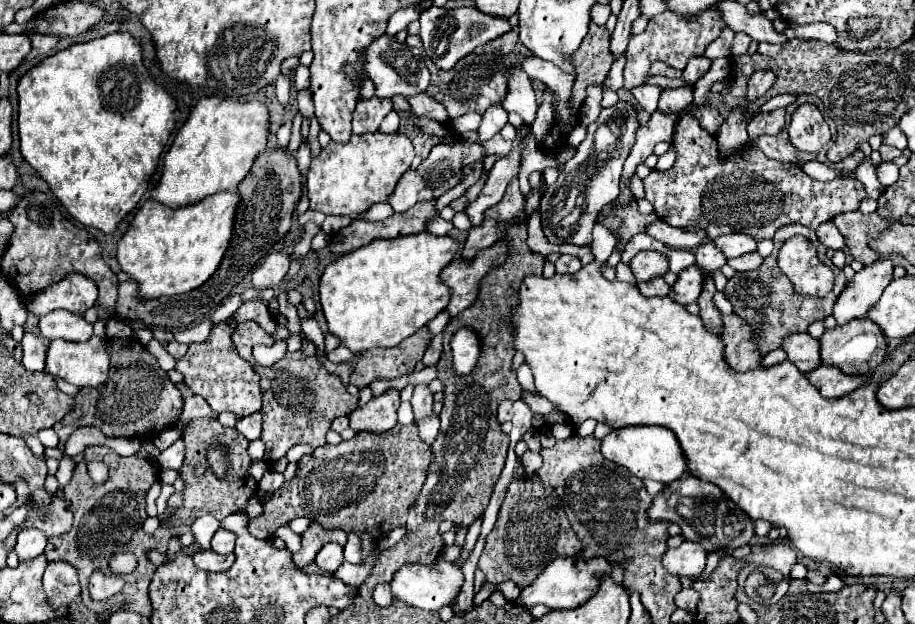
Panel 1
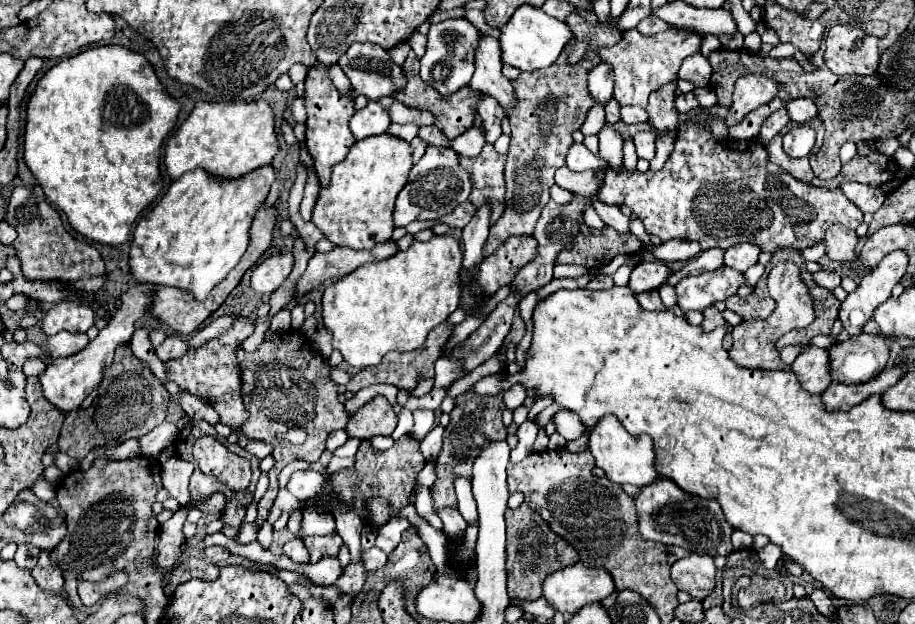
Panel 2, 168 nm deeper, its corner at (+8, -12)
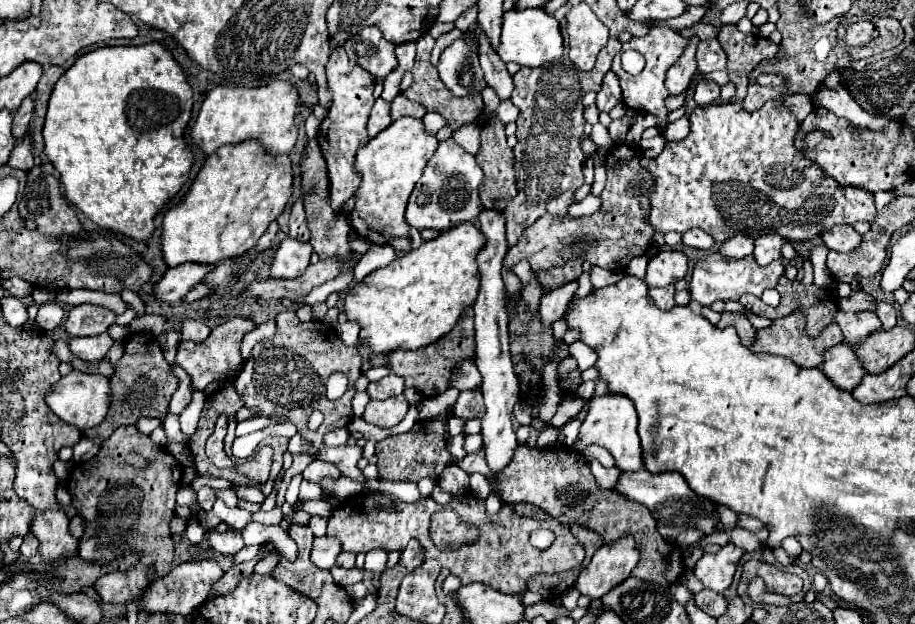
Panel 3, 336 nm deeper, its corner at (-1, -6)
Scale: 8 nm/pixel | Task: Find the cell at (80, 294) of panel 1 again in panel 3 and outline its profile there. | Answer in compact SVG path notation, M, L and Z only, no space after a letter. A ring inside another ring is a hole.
M83 303L69 311L69 317L65 321L65 329L69 335L77 337L91 337L105 333L115 323L115 313L101 305Z

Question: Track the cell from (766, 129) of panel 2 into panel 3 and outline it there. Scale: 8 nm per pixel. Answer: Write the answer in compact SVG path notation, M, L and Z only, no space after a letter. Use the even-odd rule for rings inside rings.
M801 93L785 97L785 105L789 105L789 109L795 113L795 117L799 121L803 121L813 111L813 99L809 95L801 95Z

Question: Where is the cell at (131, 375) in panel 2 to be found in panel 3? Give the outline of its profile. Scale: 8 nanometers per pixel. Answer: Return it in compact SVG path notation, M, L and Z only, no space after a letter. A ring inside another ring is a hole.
M135 333L125 343L125 353L115 365L115 375L111 377L111 389L113 389L113 403L109 407L109 417L97 427L89 429L89 433L83 433L85 437L95 439L97 443L103 443L117 427L121 425L135 425L141 417L155 417L163 419L169 411L171 395L177 391L179 379L173 375L171 367L167 365L161 345L155 335L151 333Z

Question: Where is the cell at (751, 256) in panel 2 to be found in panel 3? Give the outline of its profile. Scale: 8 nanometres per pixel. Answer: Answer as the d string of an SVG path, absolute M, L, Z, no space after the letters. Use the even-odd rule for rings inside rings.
M777 233L759 237L759 239L755 241L755 251L753 251L757 263L765 267L765 265L769 265L771 261L781 259L781 247L783 247L785 243L787 243L787 241L785 241L783 237L779 237Z

